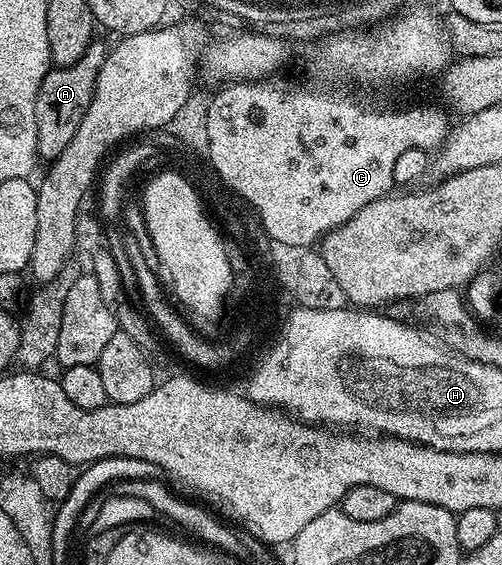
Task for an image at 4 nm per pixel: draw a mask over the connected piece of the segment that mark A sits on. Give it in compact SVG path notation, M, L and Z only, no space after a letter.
M92 42L80 58L80 62L72 62L67 68L51 67L44 82L40 82L36 94L36 150L43 161L52 162L76 135L76 126L80 126L80 118L88 110L92 102L92 94L96 86L96 78L100 74L100 66L104 66L107 45Z

